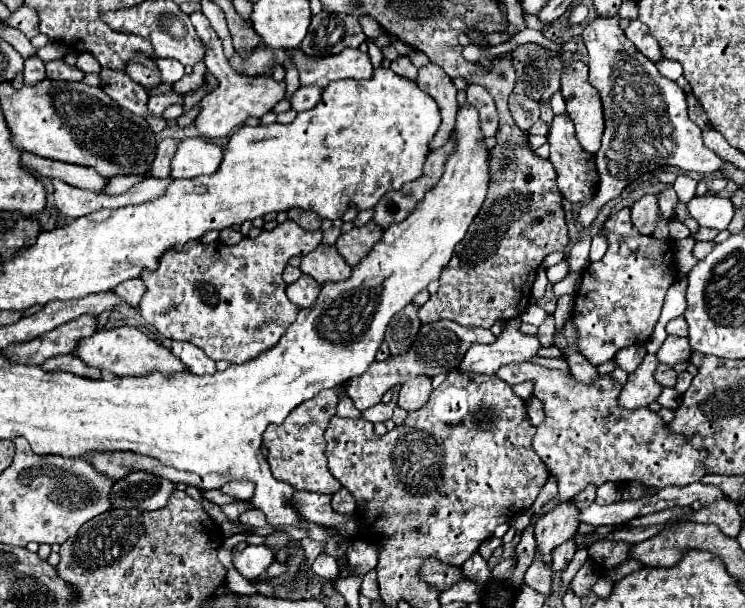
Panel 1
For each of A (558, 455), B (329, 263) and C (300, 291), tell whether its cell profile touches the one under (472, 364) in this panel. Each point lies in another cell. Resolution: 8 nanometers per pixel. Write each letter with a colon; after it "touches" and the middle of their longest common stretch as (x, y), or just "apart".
A: touches (510, 363)
B: apart
C: apart

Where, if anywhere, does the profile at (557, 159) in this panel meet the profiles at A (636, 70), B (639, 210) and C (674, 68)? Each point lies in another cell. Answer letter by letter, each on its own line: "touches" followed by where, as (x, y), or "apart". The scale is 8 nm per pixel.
A: touches (597, 178)
B: apart
C: apart

